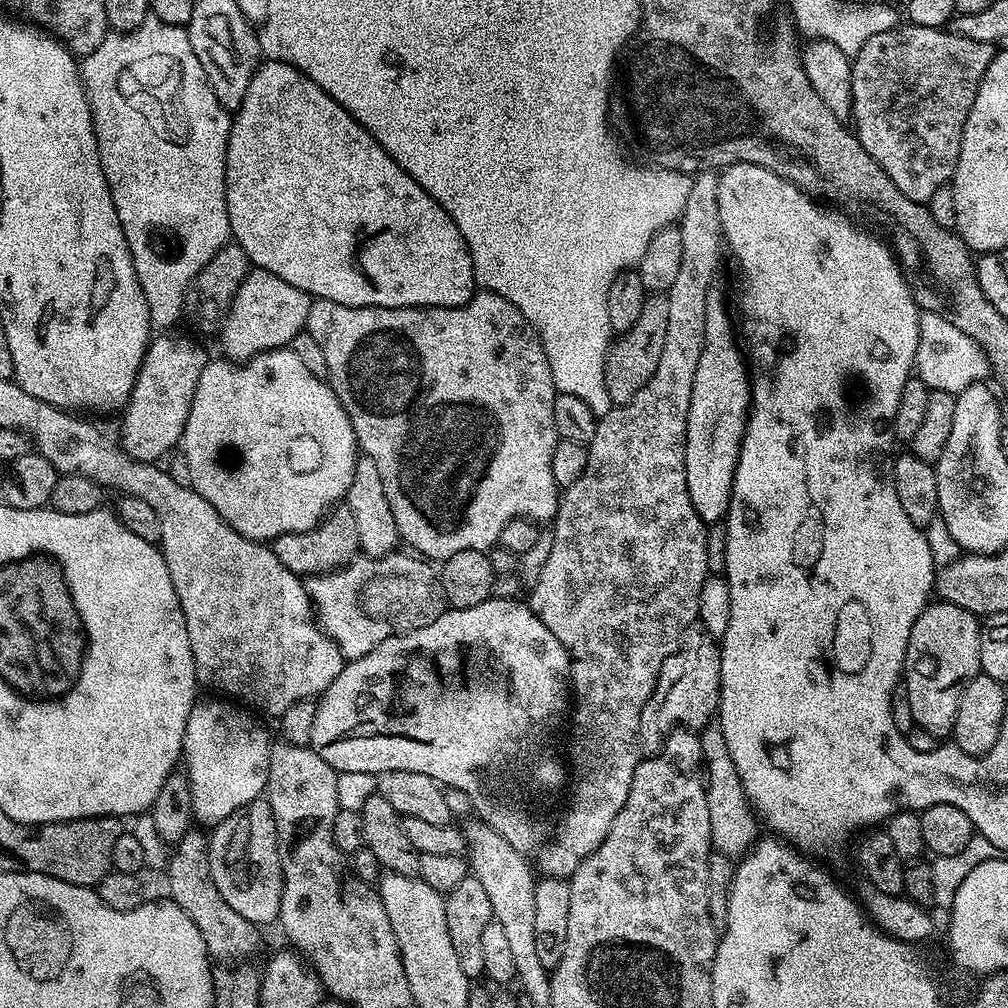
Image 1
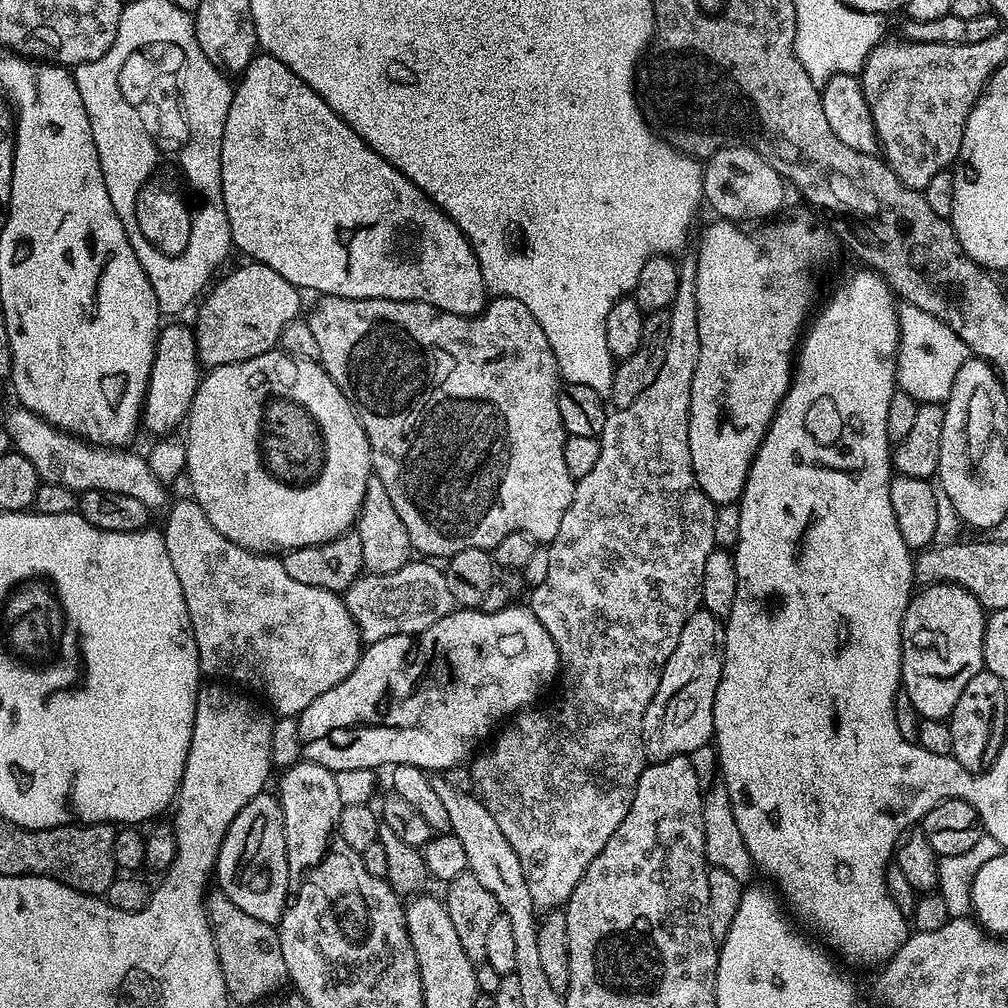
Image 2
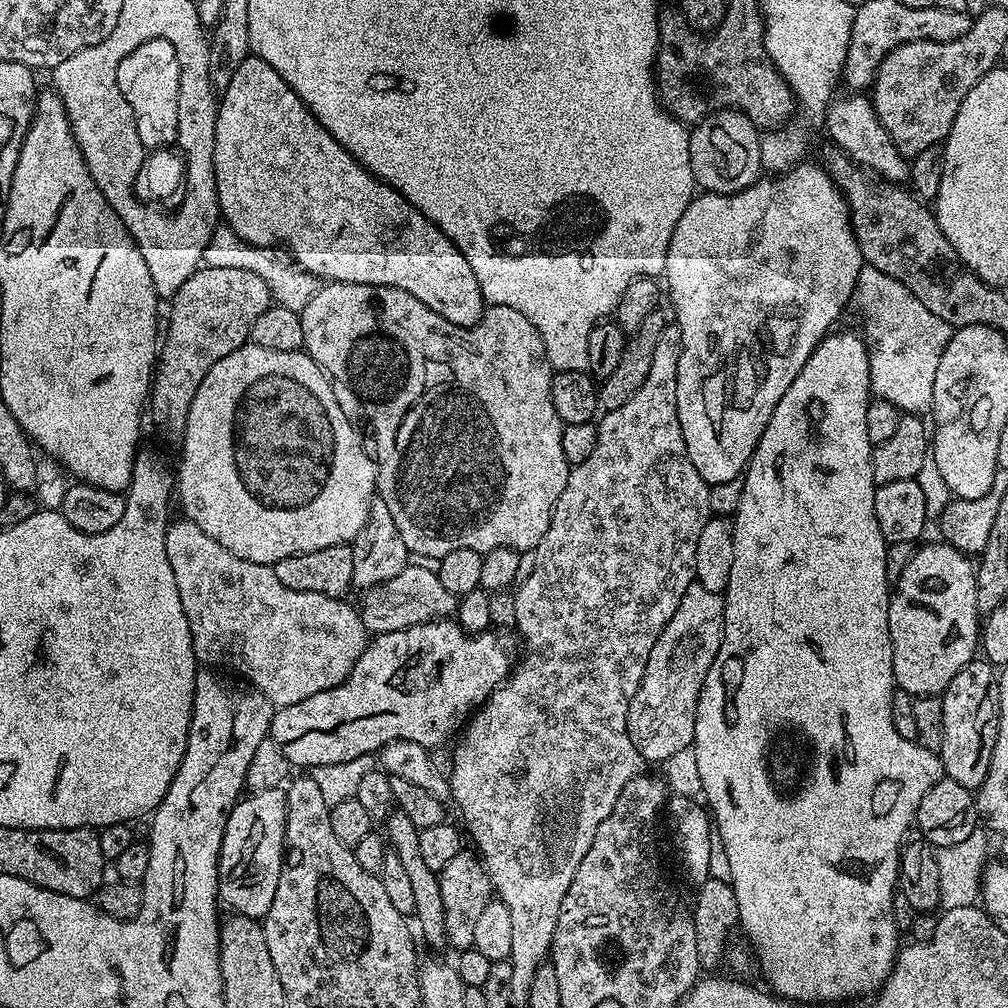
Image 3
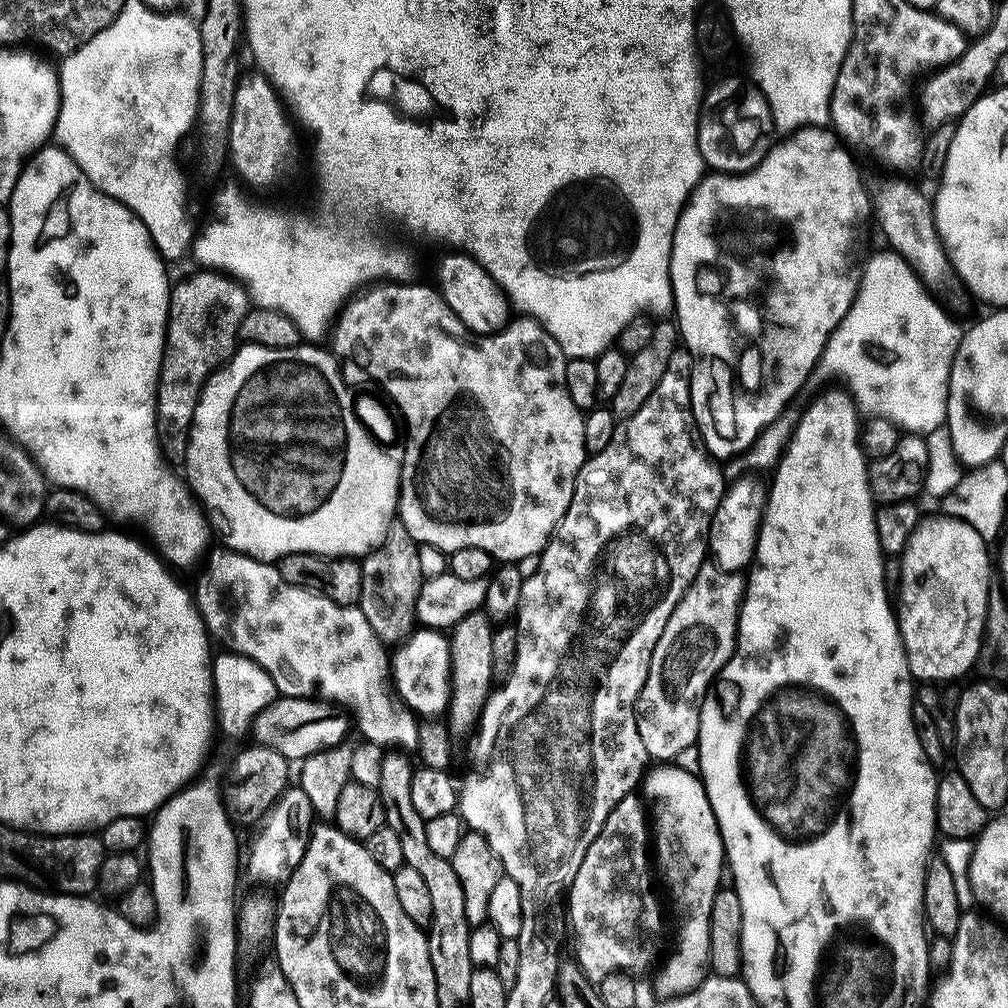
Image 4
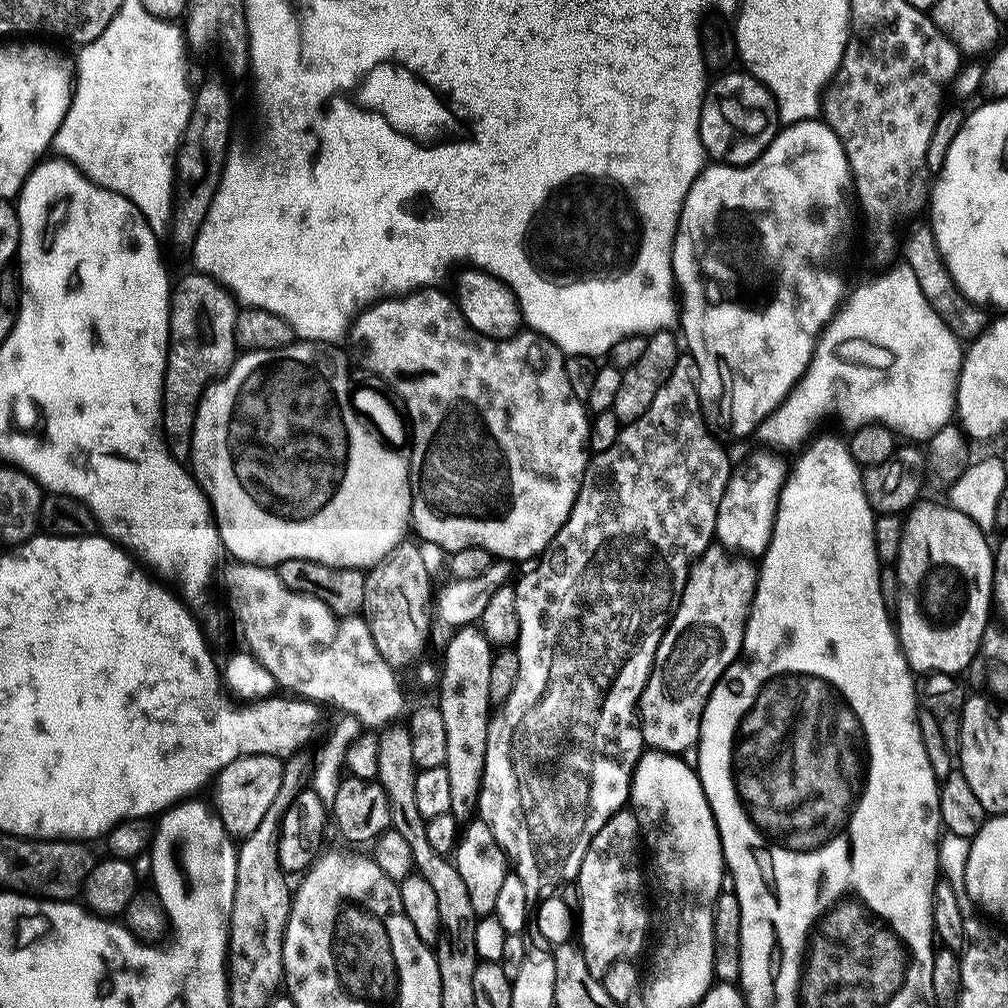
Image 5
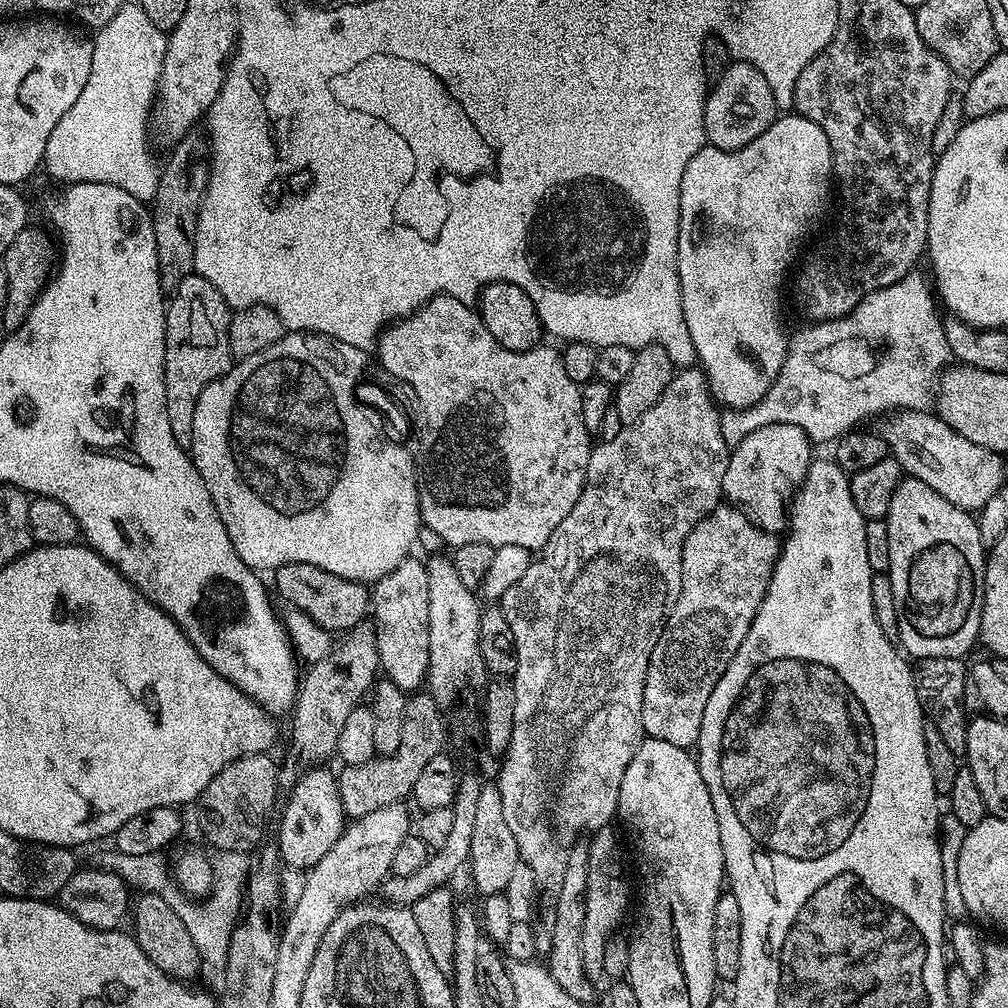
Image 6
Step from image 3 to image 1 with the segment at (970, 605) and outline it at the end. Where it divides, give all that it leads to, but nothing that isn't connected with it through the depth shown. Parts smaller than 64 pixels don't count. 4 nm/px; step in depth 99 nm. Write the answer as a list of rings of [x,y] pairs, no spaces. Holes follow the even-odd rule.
[[[932,602],[916,619],[904,655],[902,683],[910,694],[910,714],[913,725],[944,738],[954,726],[962,690],[975,676],[981,675],[978,658],[980,620],[978,616],[956,605]]]

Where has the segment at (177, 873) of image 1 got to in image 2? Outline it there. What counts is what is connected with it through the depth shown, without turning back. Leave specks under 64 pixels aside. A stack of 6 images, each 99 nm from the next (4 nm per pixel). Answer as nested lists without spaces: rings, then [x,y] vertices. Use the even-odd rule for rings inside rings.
[[[219,890],[207,893],[208,924],[212,928],[214,946],[218,962],[222,966],[224,981],[229,997],[240,1004],[252,1004],[267,1000],[279,993],[288,980],[286,958],[282,958],[282,942],[279,931],[266,922],[258,922],[251,914],[246,914],[226,898]]]

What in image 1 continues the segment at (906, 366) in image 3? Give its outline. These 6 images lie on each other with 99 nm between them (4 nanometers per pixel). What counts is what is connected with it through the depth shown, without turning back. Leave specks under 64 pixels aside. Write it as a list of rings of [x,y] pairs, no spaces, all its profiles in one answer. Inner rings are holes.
[[[924,310],[920,313],[920,341],[916,351],[915,375],[930,390],[946,390],[957,397],[962,390],[972,384],[983,381],[989,375],[988,359],[979,343],[971,339],[962,330],[958,330],[956,320],[947,320],[939,316],[936,310]]]

